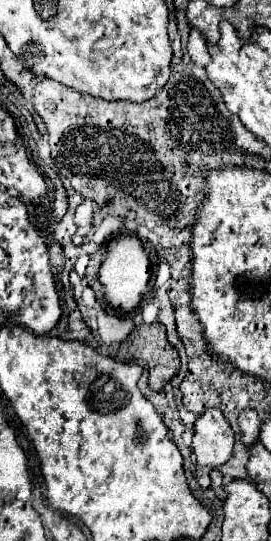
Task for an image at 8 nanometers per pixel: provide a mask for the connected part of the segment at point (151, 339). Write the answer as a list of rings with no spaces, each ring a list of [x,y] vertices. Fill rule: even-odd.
[[[159,322],[139,324],[131,330],[131,334],[123,340],[117,360],[145,358],[149,370],[149,386],[151,390],[161,390],[165,382],[169,382],[179,372],[179,354],[165,338],[165,326]]]

